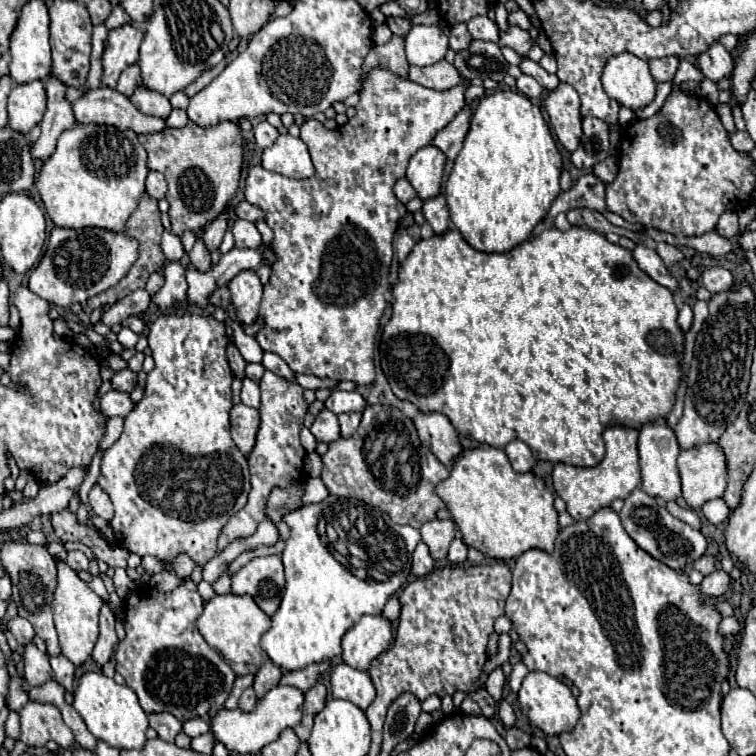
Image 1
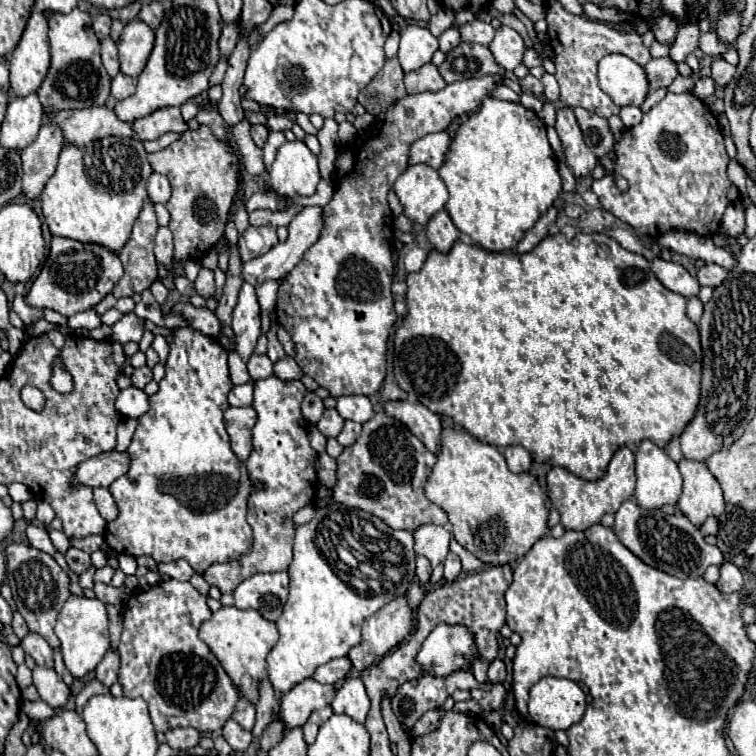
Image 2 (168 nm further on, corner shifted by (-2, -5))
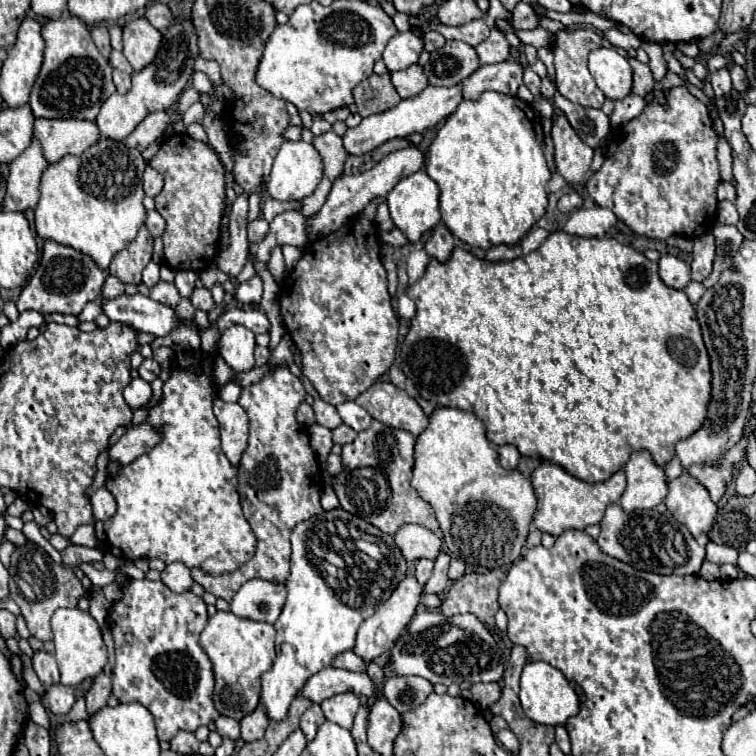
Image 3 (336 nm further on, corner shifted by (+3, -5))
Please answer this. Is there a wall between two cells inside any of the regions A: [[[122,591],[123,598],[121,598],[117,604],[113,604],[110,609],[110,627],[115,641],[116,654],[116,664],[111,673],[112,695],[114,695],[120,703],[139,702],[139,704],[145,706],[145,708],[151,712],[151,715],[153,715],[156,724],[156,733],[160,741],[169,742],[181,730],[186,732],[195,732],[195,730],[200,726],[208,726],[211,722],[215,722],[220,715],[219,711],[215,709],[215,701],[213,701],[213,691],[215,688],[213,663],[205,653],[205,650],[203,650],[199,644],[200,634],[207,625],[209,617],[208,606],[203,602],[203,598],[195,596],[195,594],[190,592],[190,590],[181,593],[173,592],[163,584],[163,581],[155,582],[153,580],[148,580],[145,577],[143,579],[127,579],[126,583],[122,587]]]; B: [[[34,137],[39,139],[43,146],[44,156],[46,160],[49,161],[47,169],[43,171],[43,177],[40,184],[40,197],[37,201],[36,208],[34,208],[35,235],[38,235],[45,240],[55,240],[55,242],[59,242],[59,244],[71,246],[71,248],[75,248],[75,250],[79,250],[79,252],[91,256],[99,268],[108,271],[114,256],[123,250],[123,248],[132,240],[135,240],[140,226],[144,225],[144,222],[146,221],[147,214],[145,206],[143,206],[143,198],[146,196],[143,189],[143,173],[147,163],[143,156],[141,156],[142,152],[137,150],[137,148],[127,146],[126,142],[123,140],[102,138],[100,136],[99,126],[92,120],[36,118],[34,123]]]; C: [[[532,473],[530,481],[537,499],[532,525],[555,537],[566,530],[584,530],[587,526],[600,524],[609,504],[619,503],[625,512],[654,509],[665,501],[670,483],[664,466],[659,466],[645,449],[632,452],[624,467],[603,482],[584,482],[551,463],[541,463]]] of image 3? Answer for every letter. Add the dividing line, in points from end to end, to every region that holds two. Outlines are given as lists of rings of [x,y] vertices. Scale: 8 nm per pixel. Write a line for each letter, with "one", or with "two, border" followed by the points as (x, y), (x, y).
A: one
B: two, border (102, 139), (90, 145), (79, 155), (67, 153), (57, 161), (49, 163)
C: two, border (621, 469), (624, 471), (626, 483), (618, 502)

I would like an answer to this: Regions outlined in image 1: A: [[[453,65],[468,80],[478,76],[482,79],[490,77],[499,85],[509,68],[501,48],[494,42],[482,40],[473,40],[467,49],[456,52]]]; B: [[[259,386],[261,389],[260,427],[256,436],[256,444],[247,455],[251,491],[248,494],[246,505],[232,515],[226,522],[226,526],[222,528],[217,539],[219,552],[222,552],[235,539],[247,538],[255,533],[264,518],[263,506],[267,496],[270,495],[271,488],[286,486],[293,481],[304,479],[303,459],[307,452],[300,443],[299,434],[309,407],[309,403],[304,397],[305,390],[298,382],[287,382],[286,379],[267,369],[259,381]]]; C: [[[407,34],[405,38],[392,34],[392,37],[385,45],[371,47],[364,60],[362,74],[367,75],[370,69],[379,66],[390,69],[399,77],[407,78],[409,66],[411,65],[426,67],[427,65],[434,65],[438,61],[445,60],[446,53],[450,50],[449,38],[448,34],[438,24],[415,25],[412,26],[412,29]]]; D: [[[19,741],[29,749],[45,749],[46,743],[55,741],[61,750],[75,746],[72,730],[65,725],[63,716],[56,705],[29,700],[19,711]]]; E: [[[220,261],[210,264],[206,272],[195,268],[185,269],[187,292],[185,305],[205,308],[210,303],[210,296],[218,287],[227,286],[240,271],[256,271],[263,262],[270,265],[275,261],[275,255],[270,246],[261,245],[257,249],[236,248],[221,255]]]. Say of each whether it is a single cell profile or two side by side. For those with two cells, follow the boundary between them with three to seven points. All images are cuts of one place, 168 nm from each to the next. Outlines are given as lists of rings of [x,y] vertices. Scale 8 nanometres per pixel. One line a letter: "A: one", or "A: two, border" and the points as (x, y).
A: one
B: one
C: two, border (405, 38), (404, 51), (409, 65)
D: one
E: one

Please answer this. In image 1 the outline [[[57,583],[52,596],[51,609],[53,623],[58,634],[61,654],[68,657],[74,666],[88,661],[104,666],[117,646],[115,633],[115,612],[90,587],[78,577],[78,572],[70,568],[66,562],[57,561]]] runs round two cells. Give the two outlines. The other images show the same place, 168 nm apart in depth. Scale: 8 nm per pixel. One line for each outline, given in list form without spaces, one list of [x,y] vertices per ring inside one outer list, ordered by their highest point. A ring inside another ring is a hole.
[[[57,561],[57,583],[52,596],[53,623],[58,634],[61,654],[68,657],[74,666],[88,663],[99,636],[99,611],[105,603],[88,583],[78,577],[78,572],[66,562]]]
[[[102,604],[99,611],[99,636],[91,654],[92,663],[99,666],[104,666],[110,660],[119,642],[115,633],[115,614],[109,604]]]

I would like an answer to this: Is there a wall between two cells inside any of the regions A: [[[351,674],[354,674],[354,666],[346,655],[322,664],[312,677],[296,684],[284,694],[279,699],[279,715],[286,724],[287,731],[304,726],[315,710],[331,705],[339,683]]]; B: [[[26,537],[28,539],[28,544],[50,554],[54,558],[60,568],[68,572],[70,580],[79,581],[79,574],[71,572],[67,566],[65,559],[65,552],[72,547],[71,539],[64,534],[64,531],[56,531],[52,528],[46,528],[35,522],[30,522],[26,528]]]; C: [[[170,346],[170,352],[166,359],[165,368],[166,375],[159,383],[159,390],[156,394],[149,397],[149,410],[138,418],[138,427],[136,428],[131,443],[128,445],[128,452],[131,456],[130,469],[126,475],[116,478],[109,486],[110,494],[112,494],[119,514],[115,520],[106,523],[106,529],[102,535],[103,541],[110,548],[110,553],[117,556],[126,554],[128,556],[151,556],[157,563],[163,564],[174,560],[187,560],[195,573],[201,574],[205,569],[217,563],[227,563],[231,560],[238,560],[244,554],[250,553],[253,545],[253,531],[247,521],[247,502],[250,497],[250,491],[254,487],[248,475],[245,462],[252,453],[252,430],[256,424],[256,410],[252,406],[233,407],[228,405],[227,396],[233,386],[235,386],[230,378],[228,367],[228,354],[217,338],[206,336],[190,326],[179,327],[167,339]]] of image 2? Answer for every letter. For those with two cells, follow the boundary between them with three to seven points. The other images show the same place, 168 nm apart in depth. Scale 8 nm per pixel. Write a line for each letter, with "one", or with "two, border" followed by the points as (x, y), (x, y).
A: two, border (311, 677), (321, 683), (334, 683), (337, 686)
B: two, border (47, 528), (49, 539), (64, 555)
C: two, border (229, 406), (222, 414), (224, 427), (231, 451), (244, 463)

